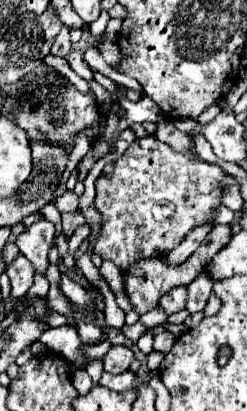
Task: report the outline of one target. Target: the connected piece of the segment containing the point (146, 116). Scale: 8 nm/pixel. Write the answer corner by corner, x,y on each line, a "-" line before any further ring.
125,95
119,100
120,105
125,109
125,118
120,119
117,131
112,135
108,141
110,148
116,137
125,129
129,128
133,123
153,122
155,123
161,115
159,106
148,96
144,96
141,102
134,103
130,101

